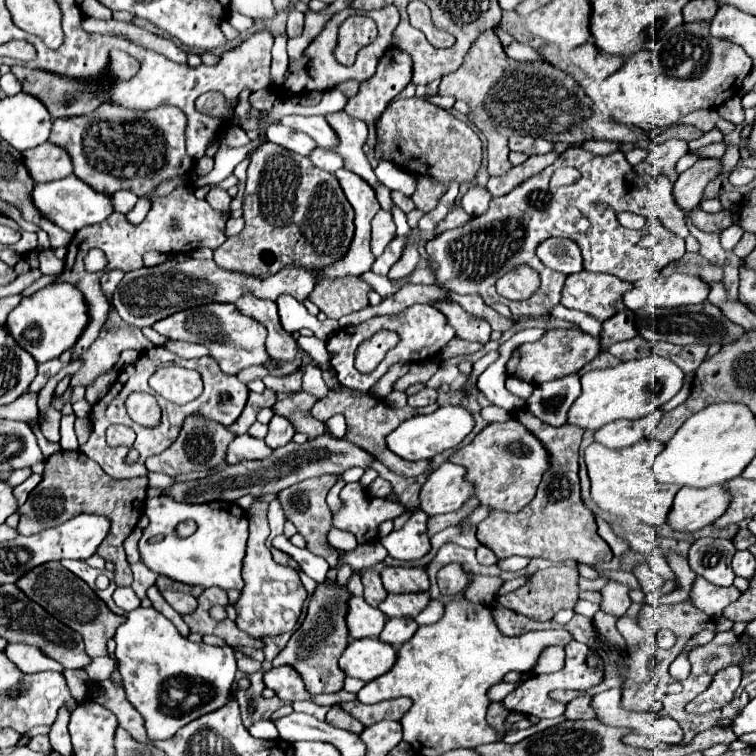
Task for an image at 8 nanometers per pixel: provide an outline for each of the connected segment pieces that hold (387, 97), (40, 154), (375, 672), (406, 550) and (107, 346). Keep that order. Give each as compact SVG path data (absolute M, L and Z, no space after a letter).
M390 47L378 59L378 67L376 67L374 77L360 85L360 91L358 91L356 97L348 99L348 103L344 107L344 113L348 113L350 117L356 117L356 119L362 119L366 123L378 121L378 117L384 113L386 105L410 83L410 79L412 79L412 59L410 59L410 55L402 49L398 49L398 47Z
M44 143L44 145L24 151L24 159L36 183L64 179L72 173L72 159L68 151L54 143Z
M356 639L350 641L340 657L340 669L348 677L372 681L392 669L396 661L396 647L380 639Z
M414 511L414 515L404 523L402 529L392 531L390 535L382 537L380 543L386 547L388 555L398 561L414 563L422 559L430 551L430 537L428 537L428 517L424 511Z
M112 311L110 317L108 317L108 321L104 323L104 327L100 329L98 337L94 339L94 343L84 351L84 355L80 355L82 367L78 369L78 373L72 375L70 389L68 389L62 397L54 397L54 407L56 407L56 409L62 409L62 405L70 399L72 389L74 389L76 385L84 385L84 387L86 387L86 383L92 383L92 379L96 379L100 373L106 373L108 369L112 369L112 367L116 365L116 361L120 359L120 353L122 353L124 349L136 349L136 351L144 353L144 349L150 349L150 347L152 347L152 343L142 335L142 331L140 331L138 327L130 327L128 323L124 323L124 321L118 317L116 311Z

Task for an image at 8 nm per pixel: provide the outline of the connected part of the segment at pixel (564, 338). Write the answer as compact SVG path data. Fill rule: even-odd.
M548 329L538 341L524 343L518 349L514 349L510 361L506 363L506 369L508 369L508 375L536 385L536 383L544 383L544 381L552 381L552 379L576 373L598 353L600 353L598 339L580 329Z

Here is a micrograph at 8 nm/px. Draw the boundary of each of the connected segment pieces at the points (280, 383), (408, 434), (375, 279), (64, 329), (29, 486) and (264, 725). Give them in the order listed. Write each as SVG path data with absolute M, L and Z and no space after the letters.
M298 367L296 373L292 373L290 377L276 377L276 375L268 375L264 377L264 385L270 387L272 391L276 393L298 393L302 391L300 383L302 383L302 375L304 375L304 369Z
M446 405L430 415L418 415L404 421L398 429L392 431L392 435L386 437L386 441L388 441L388 449L394 451L396 455L408 461L418 461L418 459L430 459L446 449L460 445L472 429L474 429L474 419L468 413L468 409L464 409L462 405Z
M372 271L364 273L364 275L362 275L362 279L370 281L372 289L374 289L374 291L376 291L380 297L390 297L392 293L396 293L396 291L402 287L402 283L390 281L388 277L384 277L384 275L376 275L376 273L372 273Z
M42 251L38 254L38 259L41 272L44 275L54 275L56 279L34 295L24 297L22 303L8 315L6 327L22 349L26 349L38 363L46 363L50 359L58 359L64 351L74 347L82 331L88 327L90 315L82 291L68 281L60 281L58 277L64 269L64 261L60 261L52 251Z
M32 475L32 477L30 477L30 479L26 479L22 485L18 485L18 487L16 487L16 499L20 501L20 505L28 499L30 491L32 491L40 481L42 481L42 475Z
M258 721L258 723L254 723L248 731L250 731L250 735L256 737L256 739L278 739L278 731L276 731L276 725L272 725L272 721Z

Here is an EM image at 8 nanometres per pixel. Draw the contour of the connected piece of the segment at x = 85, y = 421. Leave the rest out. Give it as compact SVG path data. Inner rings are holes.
M77 417L74 429L76 429L76 435L78 435L78 443L82 445L82 443L86 443L89 439L92 424L88 418Z

